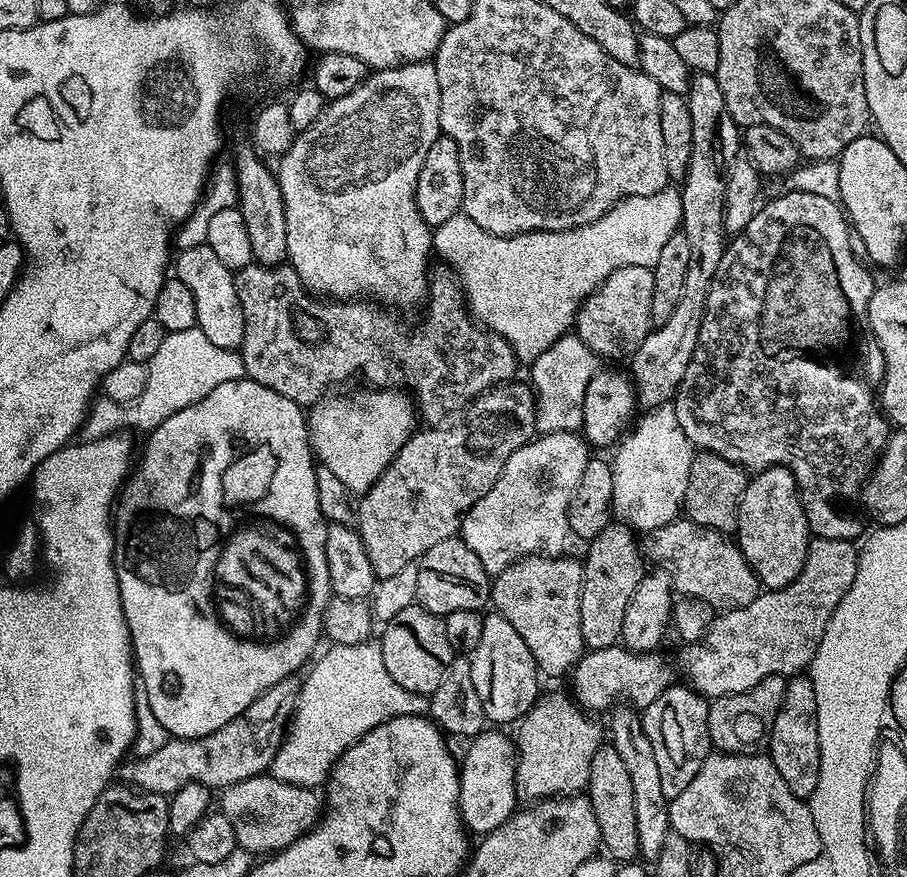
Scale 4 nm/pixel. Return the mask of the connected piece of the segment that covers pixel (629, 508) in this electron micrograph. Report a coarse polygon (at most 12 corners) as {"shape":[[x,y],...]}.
{"shape":[[675,403],[647,409],[610,463],[615,519],[681,515],[694,449]]}

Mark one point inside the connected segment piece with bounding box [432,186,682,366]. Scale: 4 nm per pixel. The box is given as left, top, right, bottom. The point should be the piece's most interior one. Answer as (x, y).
(527, 288)

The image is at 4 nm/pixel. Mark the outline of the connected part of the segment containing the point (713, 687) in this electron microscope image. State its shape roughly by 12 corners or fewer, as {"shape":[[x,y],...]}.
{"shape":[[816,538],[794,582],[721,611],[680,656],[705,698],[809,667],[858,570]]}

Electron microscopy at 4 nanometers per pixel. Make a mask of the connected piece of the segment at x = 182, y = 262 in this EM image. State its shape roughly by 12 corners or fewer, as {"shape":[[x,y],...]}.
{"shape":[[206,243],[174,256],[196,327],[239,349],[246,322],[236,277]]}

